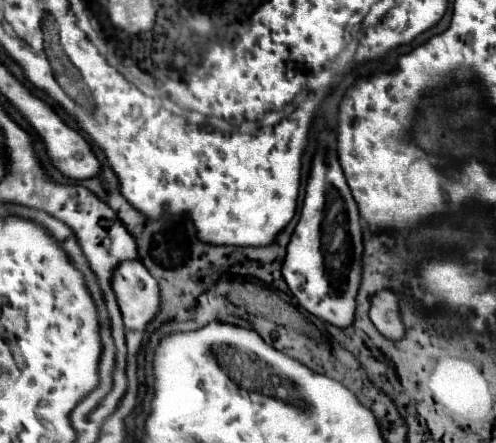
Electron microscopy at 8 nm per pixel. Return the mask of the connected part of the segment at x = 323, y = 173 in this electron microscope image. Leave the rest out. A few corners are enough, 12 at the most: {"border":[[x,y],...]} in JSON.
{"border":[[319,132],[283,278],[309,314],[353,324],[363,224]]}

